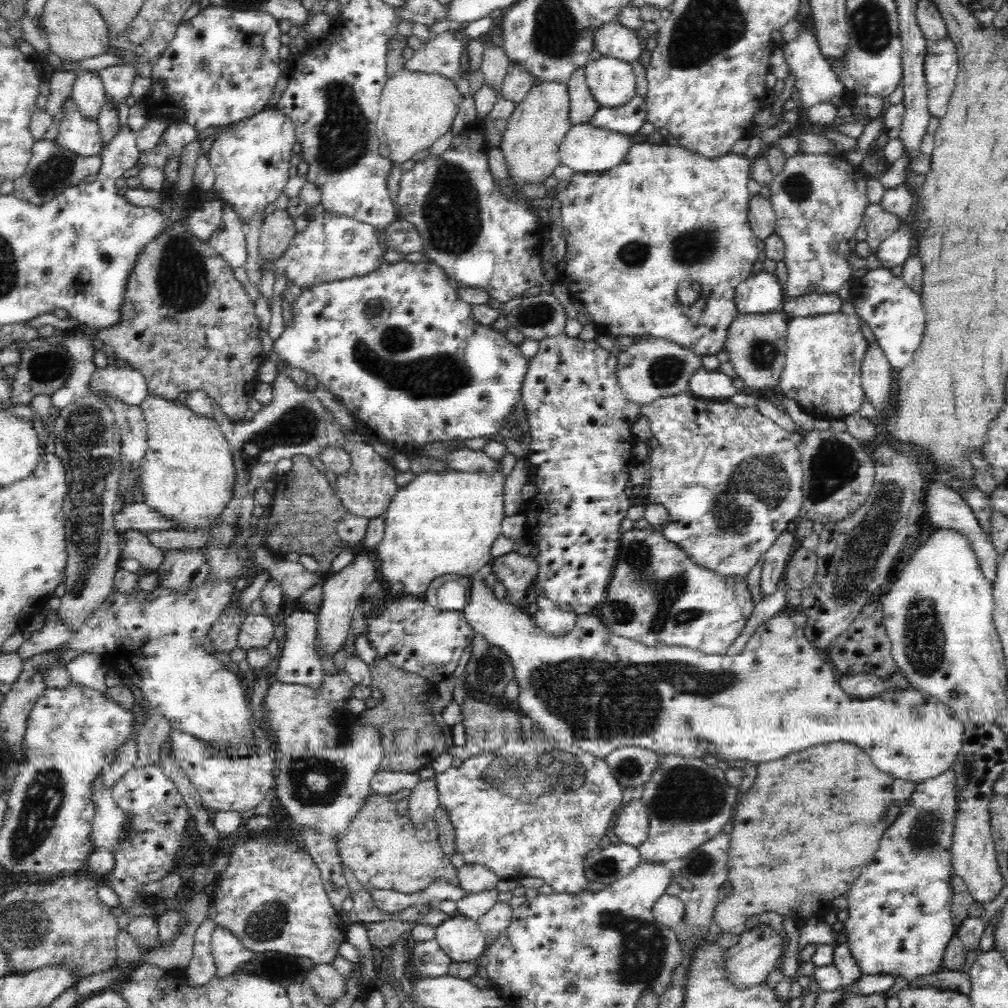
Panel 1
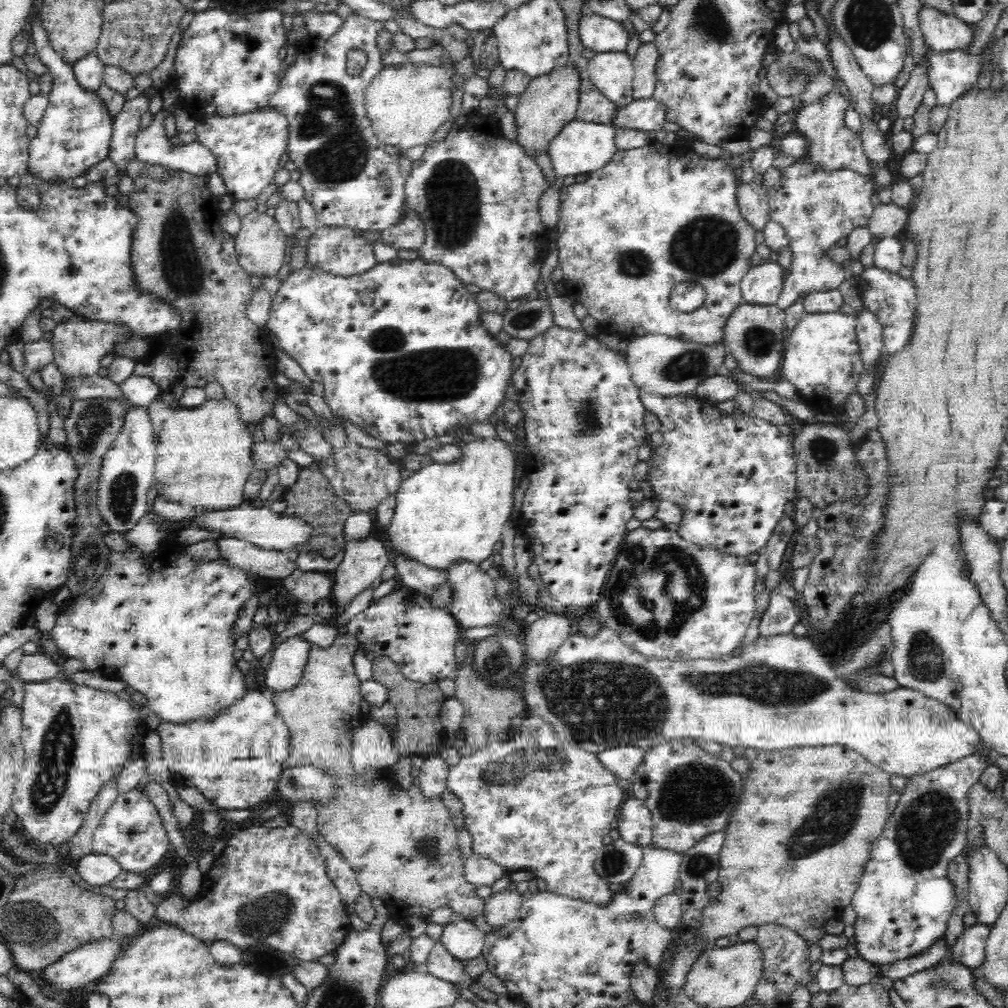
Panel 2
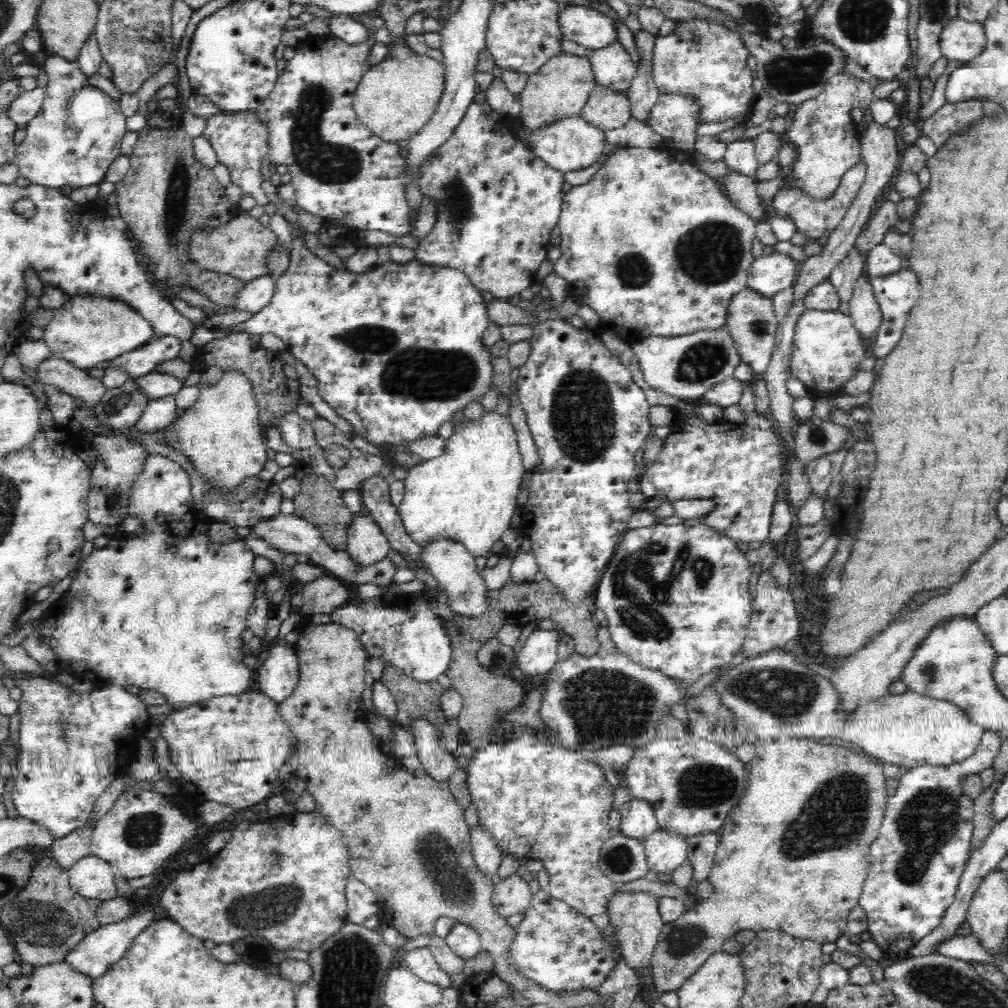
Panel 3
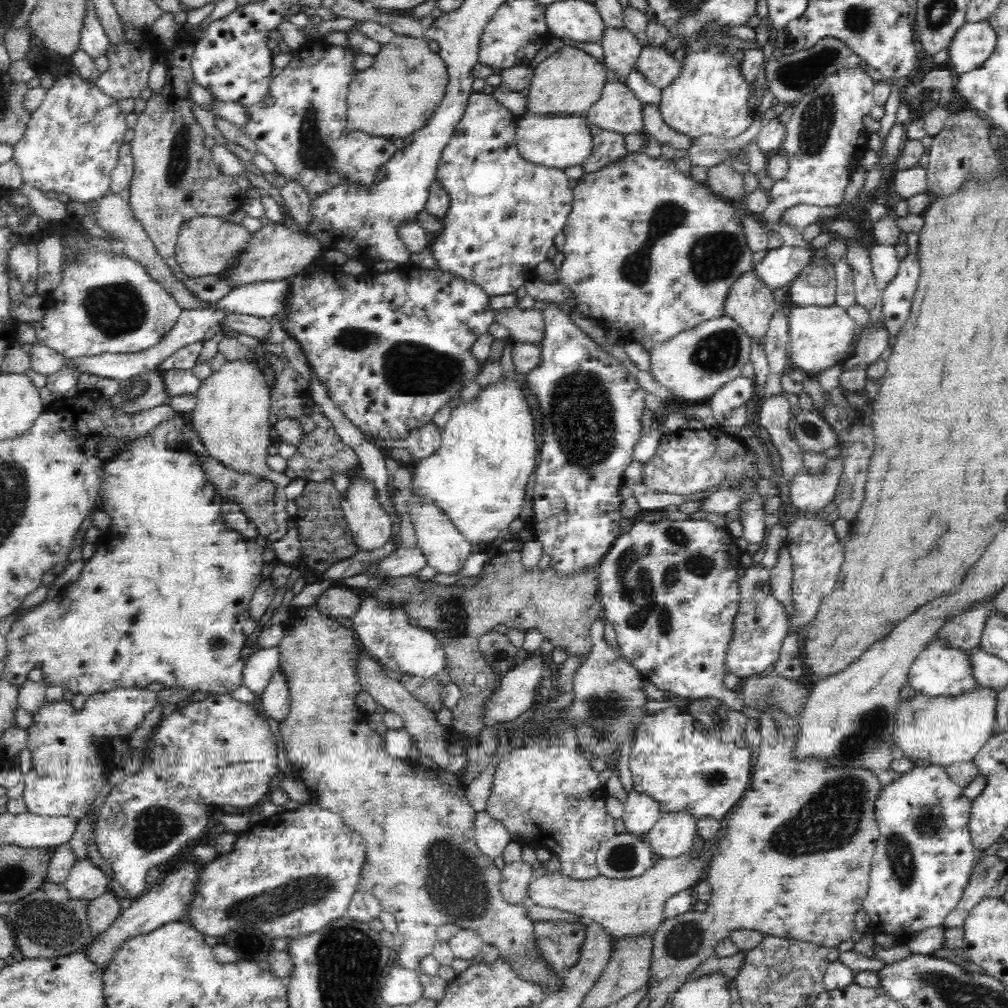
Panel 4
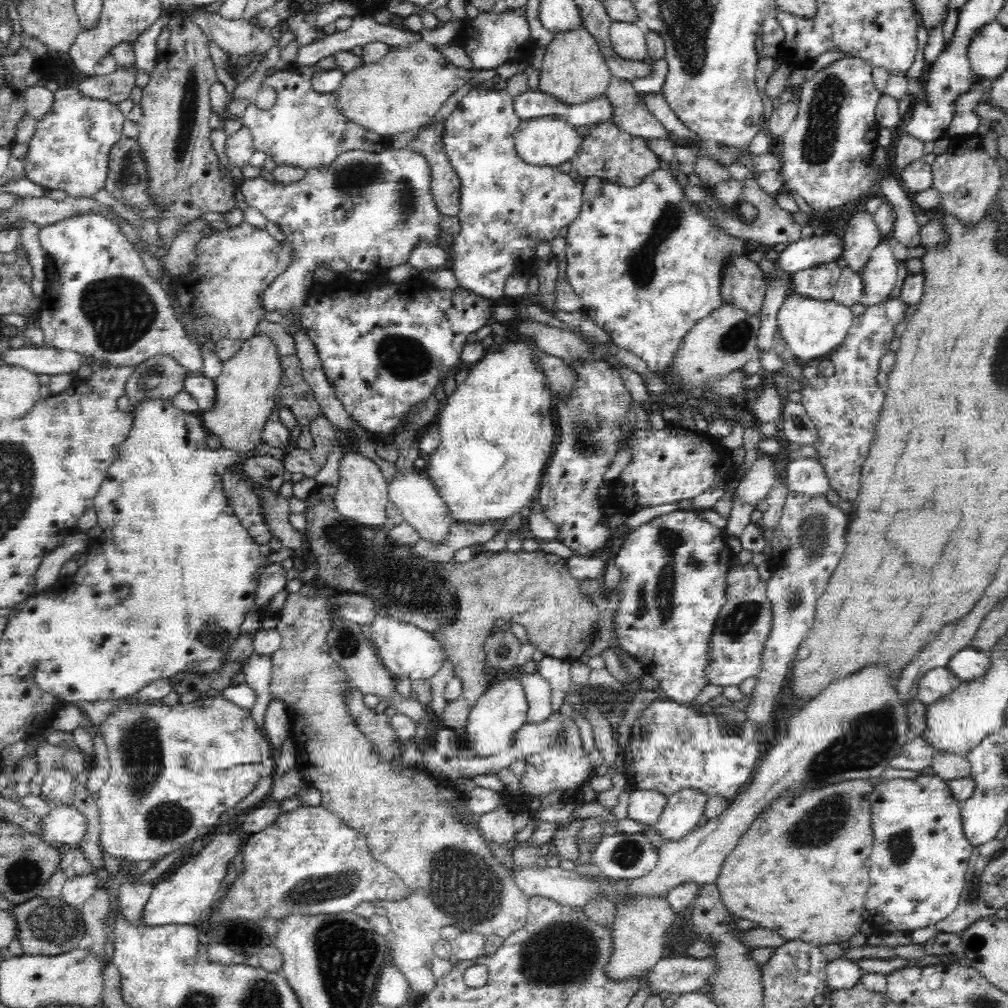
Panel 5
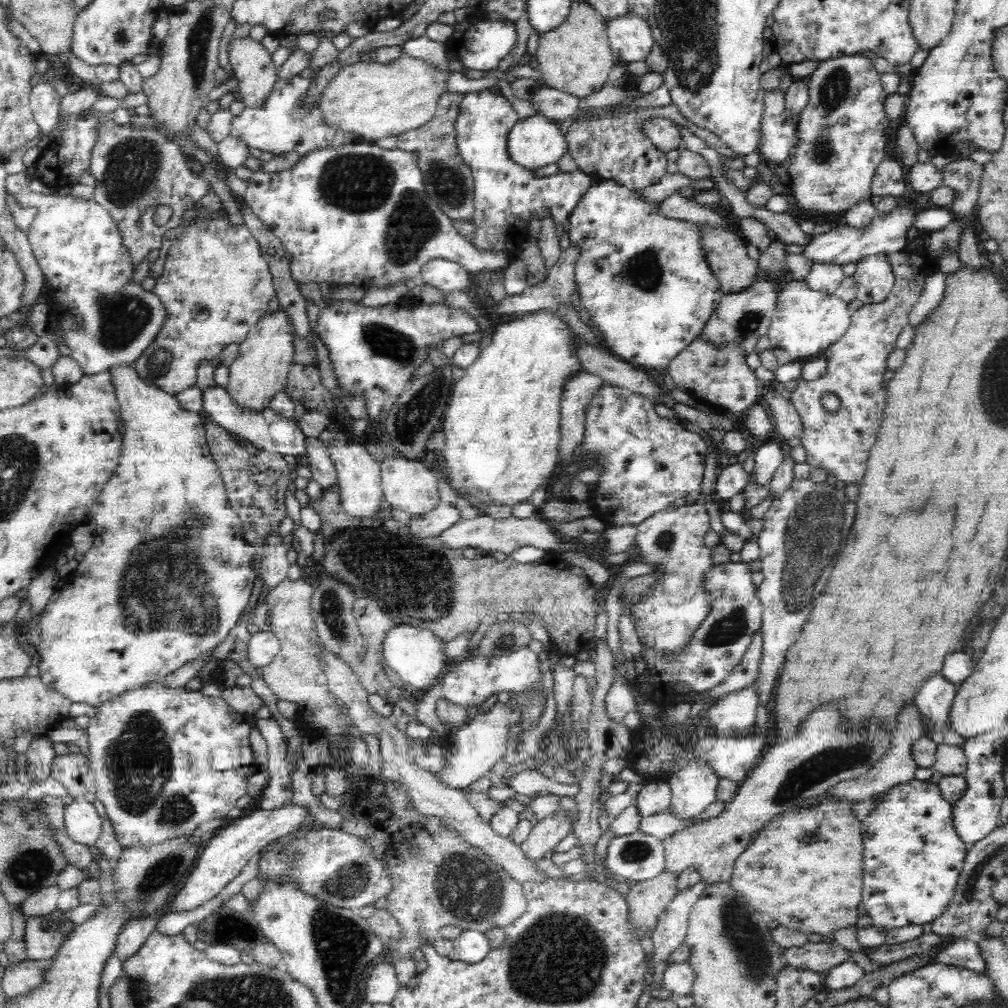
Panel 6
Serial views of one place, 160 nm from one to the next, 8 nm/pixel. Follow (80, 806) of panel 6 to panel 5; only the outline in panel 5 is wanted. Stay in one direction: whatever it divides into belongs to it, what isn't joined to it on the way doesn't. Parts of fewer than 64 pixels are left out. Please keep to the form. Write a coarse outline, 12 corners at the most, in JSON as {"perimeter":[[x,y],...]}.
{"perimeter":[[58,805],[40,817],[40,840],[79,844],[84,816],[74,805]]}

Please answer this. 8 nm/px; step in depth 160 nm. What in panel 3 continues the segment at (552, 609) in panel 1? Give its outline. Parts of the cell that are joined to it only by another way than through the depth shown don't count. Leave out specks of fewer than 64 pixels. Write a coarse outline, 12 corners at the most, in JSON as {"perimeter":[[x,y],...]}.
{"perimeter":[[536,627],[516,652],[530,677],[559,660],[557,630]]}

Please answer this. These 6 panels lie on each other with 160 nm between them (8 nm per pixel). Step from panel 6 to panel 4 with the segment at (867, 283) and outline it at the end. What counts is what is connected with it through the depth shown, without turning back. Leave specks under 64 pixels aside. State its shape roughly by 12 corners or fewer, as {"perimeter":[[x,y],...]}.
{"perimeter":[[887,244],[869,247],[876,286],[896,276],[901,259]]}

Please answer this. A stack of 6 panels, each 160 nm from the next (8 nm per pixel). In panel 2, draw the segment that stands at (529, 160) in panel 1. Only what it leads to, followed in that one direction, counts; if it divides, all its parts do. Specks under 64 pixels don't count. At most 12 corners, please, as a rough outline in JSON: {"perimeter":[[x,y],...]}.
{"perimeter":[[581,71],[533,78],[514,113],[535,160],[576,119]]}

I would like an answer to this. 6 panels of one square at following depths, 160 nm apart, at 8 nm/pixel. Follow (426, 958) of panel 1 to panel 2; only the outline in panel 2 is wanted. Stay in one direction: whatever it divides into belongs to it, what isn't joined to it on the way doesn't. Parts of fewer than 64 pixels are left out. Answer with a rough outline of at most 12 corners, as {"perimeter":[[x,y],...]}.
{"perimeter":[[440,941],[430,950],[423,969],[456,985],[472,984],[462,961]]}

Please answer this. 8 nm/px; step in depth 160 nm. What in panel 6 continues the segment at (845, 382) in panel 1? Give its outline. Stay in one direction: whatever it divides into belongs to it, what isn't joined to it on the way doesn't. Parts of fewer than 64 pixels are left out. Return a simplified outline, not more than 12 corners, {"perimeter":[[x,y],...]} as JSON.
{"perimeter":[[804,280],[779,292],[773,348],[818,356],[844,336],[848,303]]}

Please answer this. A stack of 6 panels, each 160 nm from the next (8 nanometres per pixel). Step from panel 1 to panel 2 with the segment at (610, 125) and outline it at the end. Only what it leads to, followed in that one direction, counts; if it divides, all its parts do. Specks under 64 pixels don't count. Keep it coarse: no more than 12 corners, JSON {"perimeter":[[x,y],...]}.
{"perimeter":[[634,98],[616,108],[612,127],[642,132],[664,124],[664,105]]}

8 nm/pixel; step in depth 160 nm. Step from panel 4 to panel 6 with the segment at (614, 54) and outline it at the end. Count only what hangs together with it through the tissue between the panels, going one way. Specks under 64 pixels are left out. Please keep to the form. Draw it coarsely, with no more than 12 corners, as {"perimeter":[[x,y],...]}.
{"perimeter":[[632,12],[607,21],[613,53],[624,64],[645,61],[655,42]]}

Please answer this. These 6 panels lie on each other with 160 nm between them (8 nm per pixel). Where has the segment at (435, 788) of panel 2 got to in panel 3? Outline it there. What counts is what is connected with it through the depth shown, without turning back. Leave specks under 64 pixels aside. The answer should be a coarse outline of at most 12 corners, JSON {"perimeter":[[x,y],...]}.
{"perimeter":[[426,719],[411,724],[424,772],[448,780],[456,755],[440,741],[441,730]]}

